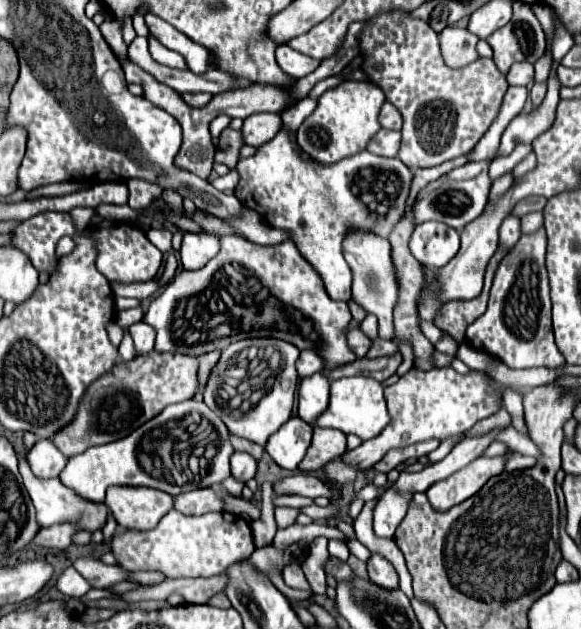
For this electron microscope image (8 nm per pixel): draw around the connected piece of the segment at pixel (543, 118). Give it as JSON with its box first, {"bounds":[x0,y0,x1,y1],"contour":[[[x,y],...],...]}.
{"bounds":[498,64,560,156],"contour":[[[552,64],[552,72],[548,76],[548,94],[544,98],[544,102],[540,104],[538,112],[530,112],[530,114],[520,114],[516,116],[508,128],[502,134],[500,140],[500,148],[498,148],[498,156],[502,154],[510,154],[516,144],[530,144],[534,140],[534,136],[538,136],[538,132],[544,132],[550,126],[550,120],[554,120],[554,106],[558,104],[560,96],[558,96],[558,78],[556,78],[556,64]]]}

